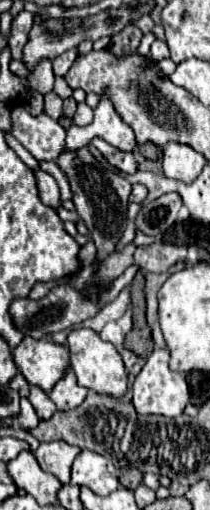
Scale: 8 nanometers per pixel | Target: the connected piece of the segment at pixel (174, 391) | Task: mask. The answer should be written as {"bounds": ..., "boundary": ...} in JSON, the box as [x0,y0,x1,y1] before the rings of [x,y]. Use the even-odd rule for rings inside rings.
{"bounds":[133,349,189,417],"boundary":[[[155,349],[147,363],[143,365],[141,373],[135,377],[133,383],[133,405],[135,411],[141,415],[165,415],[165,417],[177,417],[183,413],[185,405],[189,403],[189,385],[185,375],[169,369],[169,351],[167,349]]]}

